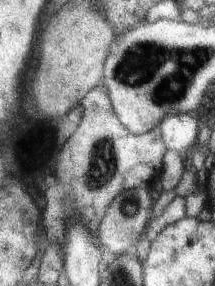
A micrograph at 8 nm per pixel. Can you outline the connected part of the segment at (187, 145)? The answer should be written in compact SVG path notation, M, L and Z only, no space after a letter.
M179 112L169 114L169 118L159 126L163 130L163 136L169 150L175 150L179 154L186 155L191 148L199 144L199 122L196 114Z

